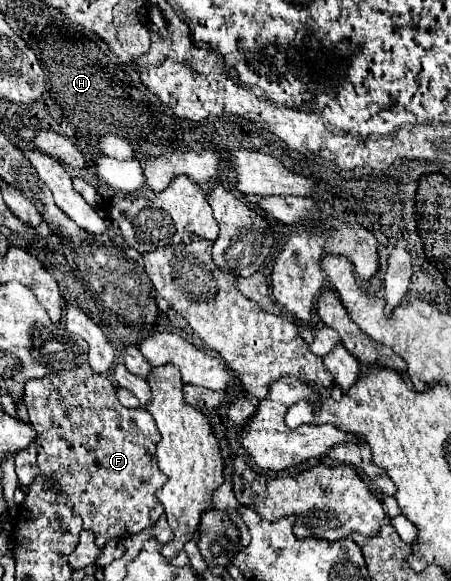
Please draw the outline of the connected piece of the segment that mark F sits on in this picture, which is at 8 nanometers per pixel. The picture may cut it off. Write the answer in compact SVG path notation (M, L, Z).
M85 363L73 371L61 371L41 381L27 381L23 397L29 409L29 423L37 431L35 447L39 451L37 461L41 475L45 477L45 489L51 489L51 485L57 483L57 493L61 491L69 497L73 513L83 519L83 529L95 533L99 549L103 549L111 539L125 539L151 527L163 515L157 489L167 481L167 477L157 469L155 447L161 437L151 413L143 407L123 407L115 391L117 389L107 375L93 373L91 365Z

